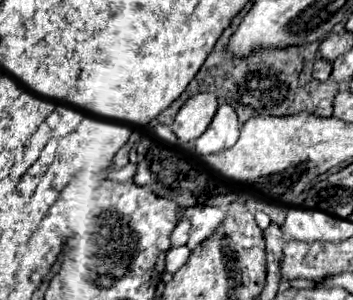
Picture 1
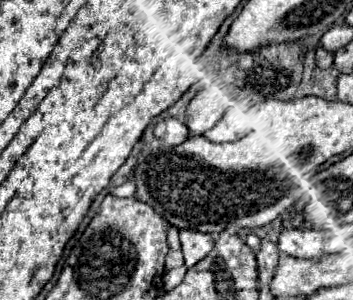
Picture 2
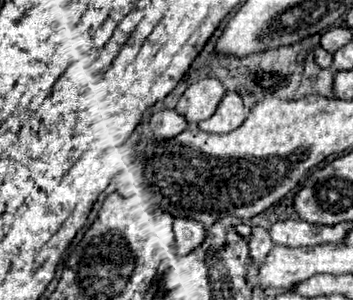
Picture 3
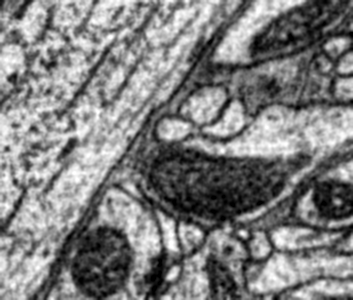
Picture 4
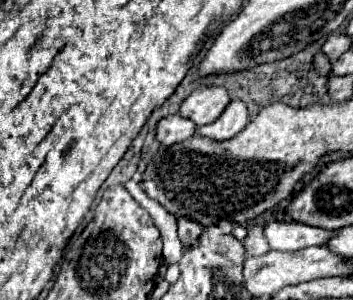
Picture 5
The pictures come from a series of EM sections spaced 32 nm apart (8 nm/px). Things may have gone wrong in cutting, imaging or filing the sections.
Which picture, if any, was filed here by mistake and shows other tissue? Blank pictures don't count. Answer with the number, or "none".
none

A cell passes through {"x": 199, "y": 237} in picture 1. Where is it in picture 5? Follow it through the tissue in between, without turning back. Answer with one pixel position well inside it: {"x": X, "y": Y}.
{"x": 189, "y": 230}

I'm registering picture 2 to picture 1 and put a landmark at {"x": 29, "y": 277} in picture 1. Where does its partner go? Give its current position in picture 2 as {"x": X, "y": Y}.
{"x": 28, "y": 285}

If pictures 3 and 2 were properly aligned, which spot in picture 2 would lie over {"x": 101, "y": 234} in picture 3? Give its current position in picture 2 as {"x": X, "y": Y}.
{"x": 101, "y": 233}

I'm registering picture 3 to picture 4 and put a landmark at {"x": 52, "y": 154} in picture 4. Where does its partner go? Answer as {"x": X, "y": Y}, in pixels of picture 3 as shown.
{"x": 55, "y": 159}

